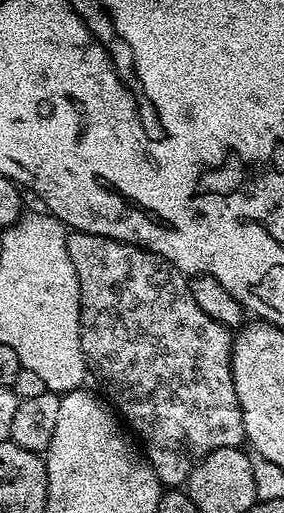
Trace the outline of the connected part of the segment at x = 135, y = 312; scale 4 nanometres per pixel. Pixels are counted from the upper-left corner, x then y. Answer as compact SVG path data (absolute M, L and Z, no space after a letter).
M71 232L67 236L66 246L68 247L68 259L72 259L72 267L76 267L76 279L80 287L79 327L82 328L83 355L86 356L87 370L106 388L107 394L105 393L105 396L108 398L109 404L120 414L121 420L127 426L130 424L134 428L135 434L133 433L133 436L140 442L141 452L150 462L150 466L154 468L159 483L164 487L185 486L194 468L205 457L212 455L212 451L220 451L220 447L236 449L246 441L240 399L236 399L236 383L232 379L234 339L231 330L225 329L220 323L216 323L216 319L212 319L208 315L204 315L204 311L200 311L196 299L192 299L187 274L181 273L175 265L168 263L163 257L157 257L147 249L141 249L123 241L91 233Z

